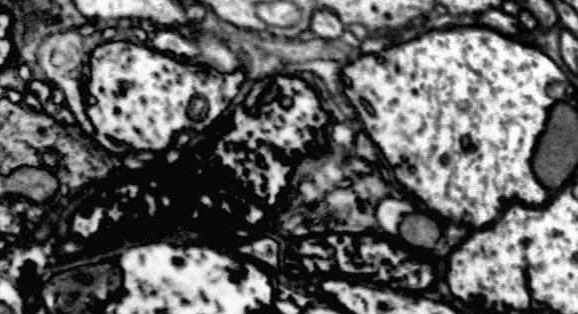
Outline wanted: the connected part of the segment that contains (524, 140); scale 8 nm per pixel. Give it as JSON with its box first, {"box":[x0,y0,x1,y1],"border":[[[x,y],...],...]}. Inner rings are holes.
{"box":[342,26,560,230],"border":[[[454,26],[454,28],[429,30],[410,42],[390,46],[378,54],[360,54],[354,62],[348,62],[342,68],[342,76],[344,76],[344,80],[350,80],[350,84],[344,86],[344,96],[358,110],[358,116],[364,122],[364,130],[366,130],[368,138],[374,142],[378,152],[384,156],[384,160],[392,168],[392,174],[398,180],[398,184],[406,192],[410,192],[412,196],[422,200],[430,210],[438,212],[442,218],[446,218],[458,226],[478,230],[478,228],[484,228],[486,224],[490,224],[492,220],[496,220],[510,204],[542,206],[548,202],[548,190],[536,180],[532,166],[530,166],[530,158],[534,154],[538,136],[544,130],[548,112],[558,102],[558,98],[552,94],[552,88],[560,86],[560,82],[556,82],[556,68],[558,66],[536,46],[522,44],[522,42],[518,42],[510,36],[504,36],[486,26]]]}

